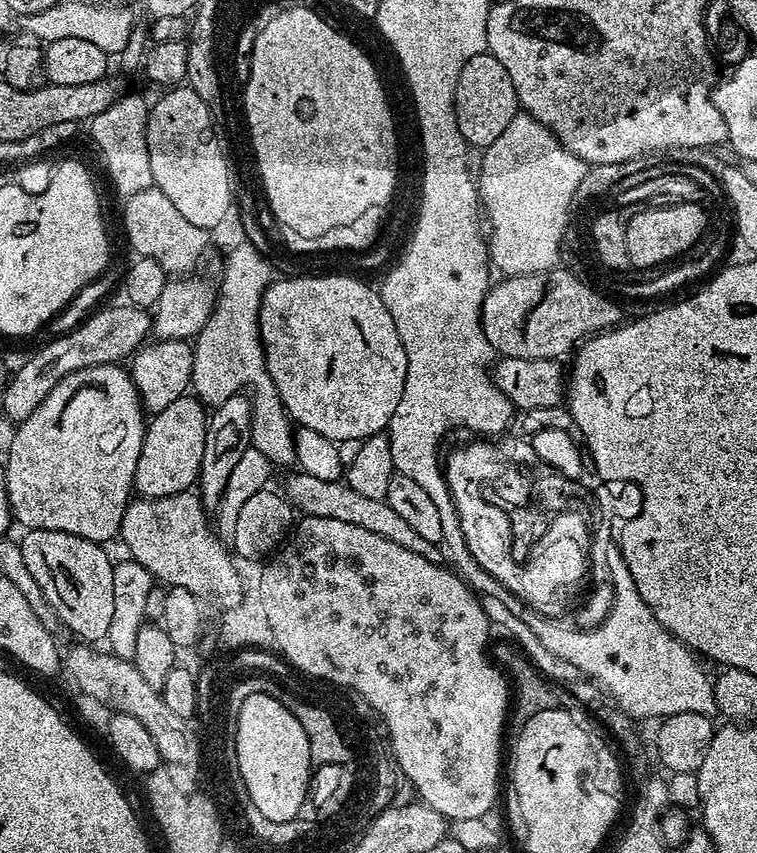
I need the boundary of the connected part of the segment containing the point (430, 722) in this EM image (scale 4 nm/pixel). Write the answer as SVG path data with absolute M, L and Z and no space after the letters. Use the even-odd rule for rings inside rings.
M304 516L301 521L301 524L299 521L295 525L283 547L263 565L265 568L260 572L258 591L267 613L267 621L274 632L274 644L279 655L297 673L306 676L309 672L316 672L321 676L344 681L344 684L357 686L368 696L368 700L375 704L374 711L388 728L388 743L395 767L402 773L403 779L405 776L416 787L416 792L420 795L417 797L423 803L438 810L438 814L442 814L449 822L462 818L487 817L487 812L496 804L496 791L499 788L501 791L502 788L500 739L504 736L504 720L506 724L510 716L510 684L505 673L493 663L490 656L488 661L488 656L484 653L488 648L490 625L486 610L480 605L480 596L451 567L448 569L444 568L443 563L430 562L422 558L422 554L414 554L414 550L406 550L397 543L390 542L390 538L382 538L382 534L362 530L362 526L350 526L350 522L338 522L334 518Z

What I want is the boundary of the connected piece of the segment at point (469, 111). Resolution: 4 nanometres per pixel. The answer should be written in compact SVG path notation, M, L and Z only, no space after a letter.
M477 51L470 58L470 62L462 66L456 83L454 111L456 125L465 144L477 150L489 148L494 138L499 138L502 130L506 130L506 126L510 126L510 122L518 114L514 82L510 82L506 66L502 66L502 62L498 62L498 58L494 58L491 52Z

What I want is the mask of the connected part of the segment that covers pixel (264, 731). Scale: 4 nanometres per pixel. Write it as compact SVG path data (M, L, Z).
M250 694L246 702L242 702L238 710L236 724L236 756L238 770L241 772L242 782L249 791L251 802L257 807L263 817L271 822L290 822L298 817L299 808L303 800L308 798L310 777L314 767L310 758L310 742L306 742L306 730L302 730L302 722L282 706L282 702L267 694Z

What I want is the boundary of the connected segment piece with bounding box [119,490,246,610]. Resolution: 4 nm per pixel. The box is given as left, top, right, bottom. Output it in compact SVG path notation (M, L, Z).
M195 491L157 500L133 499L124 509L119 539L128 547L127 555L140 563L153 581L168 588L190 590L190 594L199 596L201 601L213 600L220 610L242 602L246 583L236 569L237 561L227 547L223 548L220 536L210 523L209 513Z

